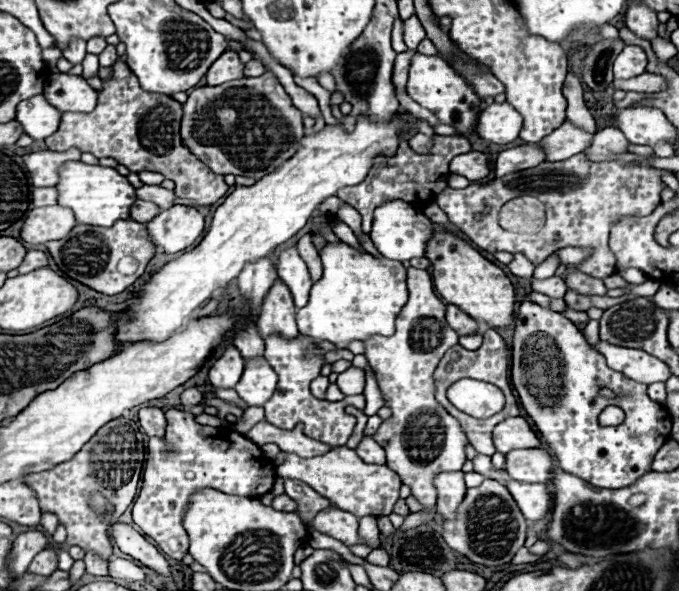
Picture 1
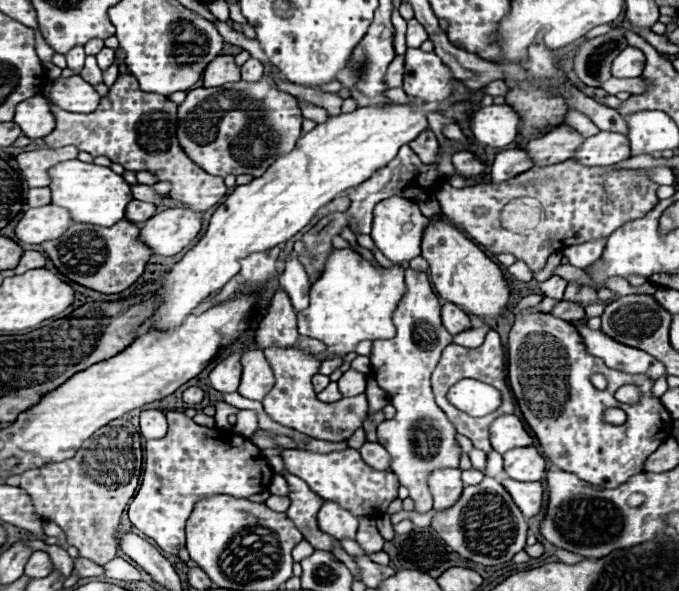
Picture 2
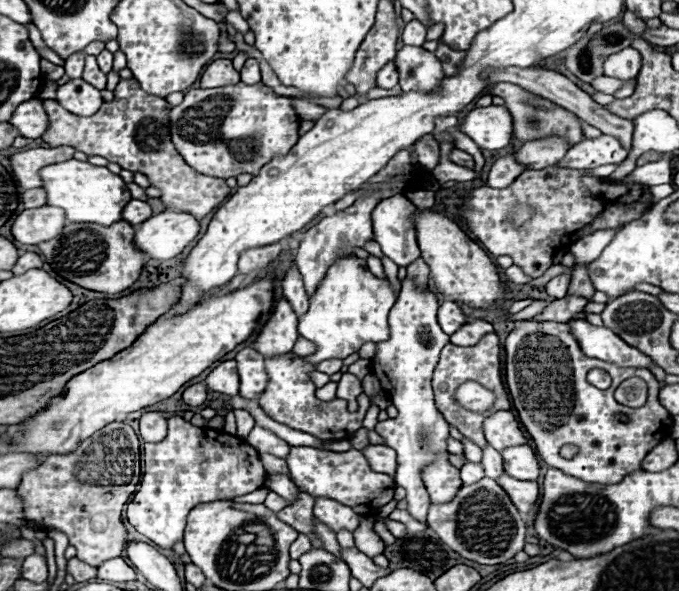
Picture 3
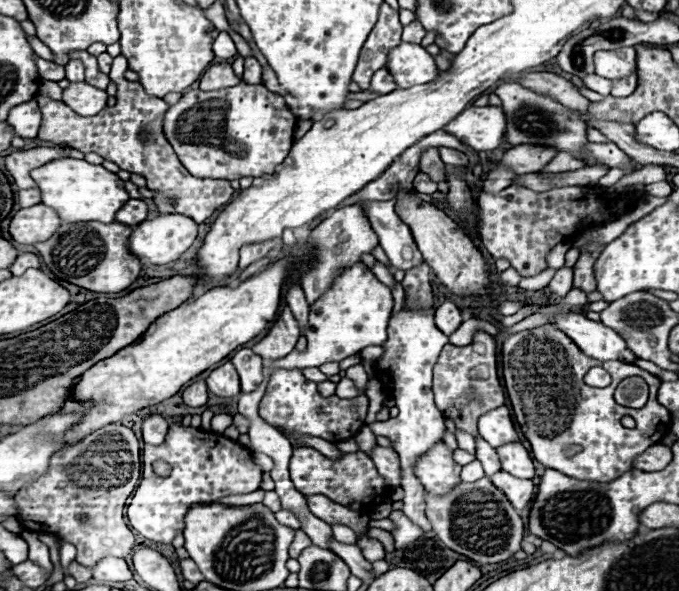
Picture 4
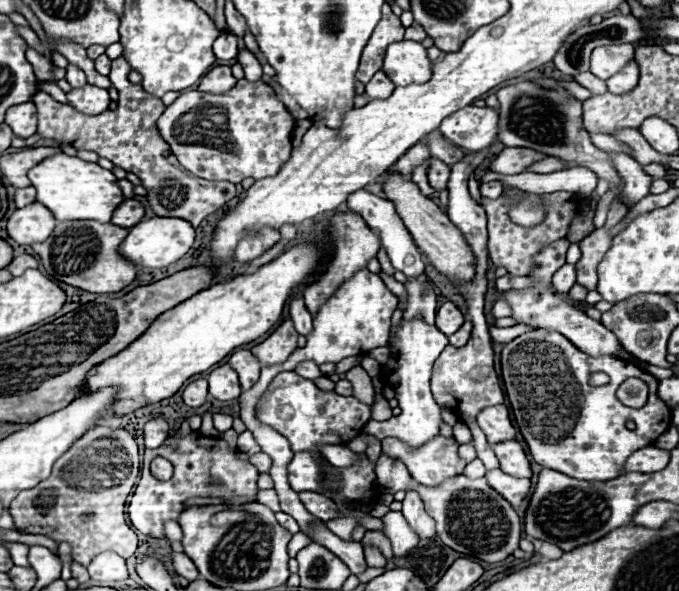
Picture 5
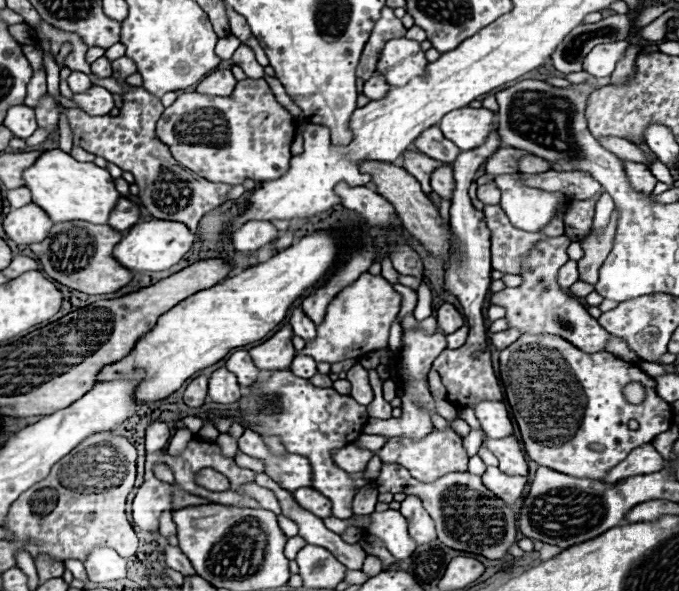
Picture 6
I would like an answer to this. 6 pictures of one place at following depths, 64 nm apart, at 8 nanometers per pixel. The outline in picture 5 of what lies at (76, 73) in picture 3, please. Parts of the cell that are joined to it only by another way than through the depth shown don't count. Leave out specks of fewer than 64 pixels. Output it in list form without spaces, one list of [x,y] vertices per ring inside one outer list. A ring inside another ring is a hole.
[[[68,66],[66,70],[68,70],[66,80],[70,82],[72,88],[82,88],[82,86],[88,84],[88,82],[86,82],[86,74],[84,74],[80,68],[76,68],[76,66]]]

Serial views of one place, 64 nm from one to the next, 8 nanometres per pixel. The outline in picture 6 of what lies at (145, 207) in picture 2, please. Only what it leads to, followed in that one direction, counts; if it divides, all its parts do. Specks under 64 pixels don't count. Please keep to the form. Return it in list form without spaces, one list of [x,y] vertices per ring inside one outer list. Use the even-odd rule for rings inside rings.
[[[122,198],[122,200],[118,200],[118,204],[112,208],[108,224],[110,224],[114,230],[124,232],[124,230],[132,228],[132,226],[138,222],[138,218],[140,218],[140,208],[138,208],[138,204]]]

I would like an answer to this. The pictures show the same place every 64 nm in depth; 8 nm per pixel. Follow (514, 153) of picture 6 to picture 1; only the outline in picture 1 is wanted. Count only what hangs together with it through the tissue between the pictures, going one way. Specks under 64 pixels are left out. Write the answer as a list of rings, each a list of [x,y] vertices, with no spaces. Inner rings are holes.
[[[564,122],[550,136],[542,138],[536,146],[544,150],[544,162],[558,162],[584,152],[590,140],[592,140],[592,134],[576,128],[570,122]]]

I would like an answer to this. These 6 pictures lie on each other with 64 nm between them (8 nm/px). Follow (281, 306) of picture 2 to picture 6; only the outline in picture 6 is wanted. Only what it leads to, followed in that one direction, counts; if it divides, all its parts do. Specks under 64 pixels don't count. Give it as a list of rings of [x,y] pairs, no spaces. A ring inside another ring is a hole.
[[[284,326],[270,340],[250,350],[250,356],[260,370],[286,370],[292,364],[294,354],[290,326]]]

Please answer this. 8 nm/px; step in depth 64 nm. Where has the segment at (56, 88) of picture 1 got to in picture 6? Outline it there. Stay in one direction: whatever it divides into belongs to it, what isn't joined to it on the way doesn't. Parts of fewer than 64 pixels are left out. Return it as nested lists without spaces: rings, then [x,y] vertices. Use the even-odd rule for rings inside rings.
[[[92,86],[92,88],[88,88],[84,94],[74,94],[72,100],[74,100],[74,102],[78,104],[78,108],[82,108],[84,112],[88,112],[88,114],[98,114],[98,116],[110,114],[110,110],[114,108],[114,98],[112,98],[112,94],[110,94],[106,88],[102,88],[102,86]]]

